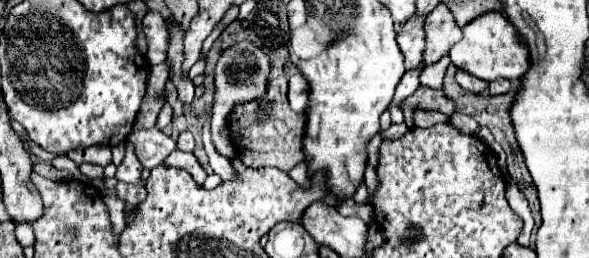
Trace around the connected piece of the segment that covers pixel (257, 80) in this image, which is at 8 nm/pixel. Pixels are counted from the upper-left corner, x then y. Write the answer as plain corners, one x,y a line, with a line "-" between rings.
249,40
237,42
221,52
221,56
215,64
215,100
213,100
213,114
211,114
211,132
213,132
213,144
215,144
217,152
223,154
225,158
231,158
231,146
227,146
225,140
217,140
221,134
221,128
227,124
229,114
239,104
253,102
267,92
269,72
271,72
269,56

